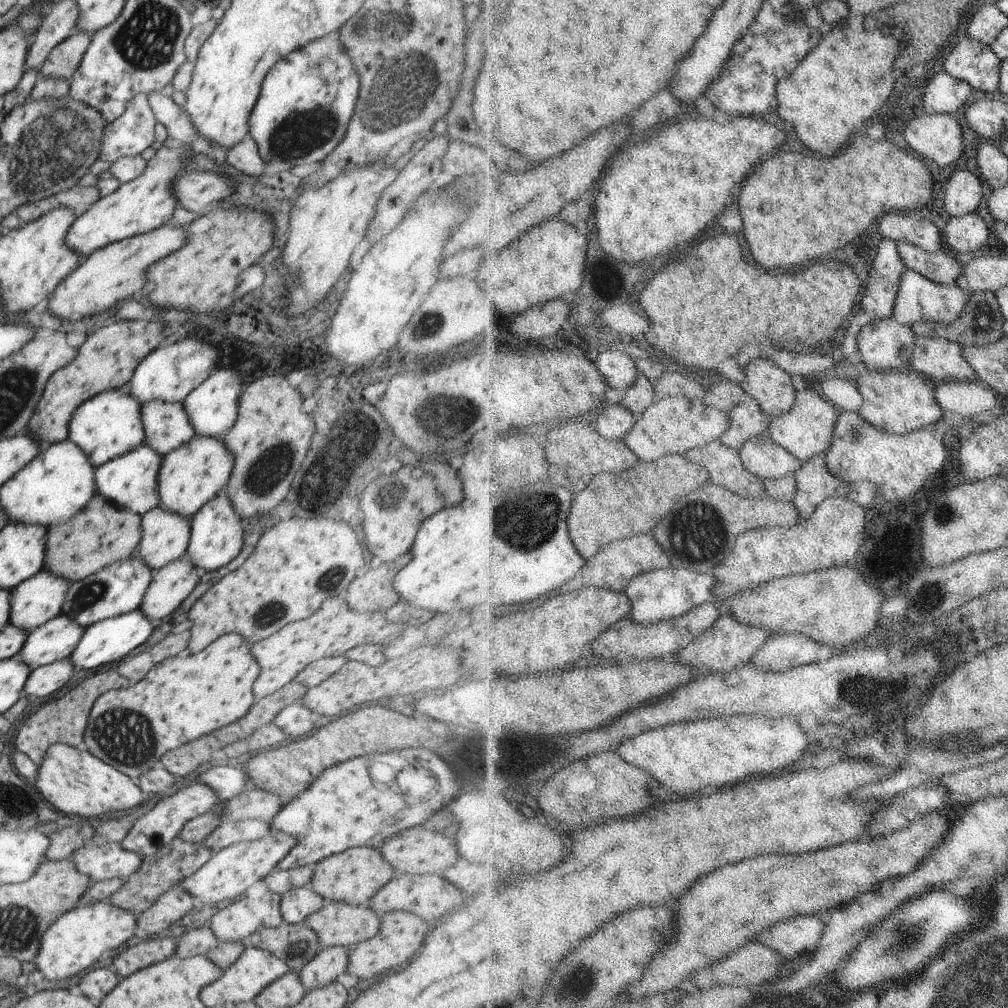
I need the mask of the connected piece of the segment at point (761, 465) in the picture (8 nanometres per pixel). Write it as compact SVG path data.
M770 430L751 438L741 453L748 470L765 480L796 475L805 465L800 457L773 439Z

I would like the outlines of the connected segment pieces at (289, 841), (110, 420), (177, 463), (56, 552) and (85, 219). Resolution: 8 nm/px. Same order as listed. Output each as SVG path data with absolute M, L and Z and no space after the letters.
M270 836L263 837L255 841L236 843L226 848L214 851L211 857L198 870L195 870L189 877L184 878L180 882L180 886L196 900L198 905L205 904L222 904L223 902L233 902L245 894L245 890L255 881L265 879L279 863L280 859L288 854L288 851L294 846L294 837L272 838Z
M127 387L98 393L73 412L69 422L69 438L73 443L81 446L90 462L98 468L101 464L144 444L145 432L141 420L141 406L141 402L128 392Z
M195 435L195 437L169 452L159 470L157 492L159 505L167 511L192 518L209 500L222 491L231 475L235 456L225 447L223 440L216 437Z
M96 494L72 520L48 528L44 569L54 572L56 576L79 581L107 565L134 555L140 541L141 515L134 514L129 508L116 508L116 505L112 506L108 500L104 500L104 496Z
M162 145L154 158L147 161L144 172L130 182L120 183L117 190L96 201L90 208L78 216L66 235L66 244L75 248L88 258L94 251L109 244L121 241L142 233L150 232L172 218L176 210L177 196L173 191L175 180L188 164L191 156L199 150L190 145L166 147Z

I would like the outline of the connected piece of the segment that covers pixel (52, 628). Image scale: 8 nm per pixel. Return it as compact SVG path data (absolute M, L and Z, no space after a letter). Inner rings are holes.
M61 613L29 632L18 658L34 670L70 657L85 630L73 618Z

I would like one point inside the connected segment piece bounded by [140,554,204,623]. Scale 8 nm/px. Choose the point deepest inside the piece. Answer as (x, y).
(171, 584)

